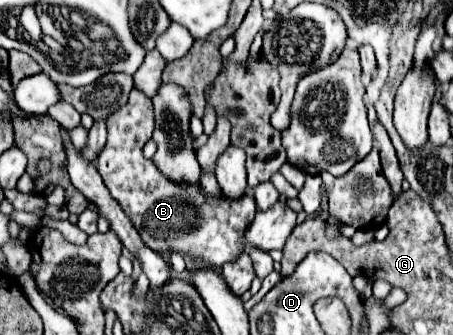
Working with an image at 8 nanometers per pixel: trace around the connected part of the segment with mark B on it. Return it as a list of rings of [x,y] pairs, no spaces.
[[[132,89],[128,103],[108,117],[106,125],[108,125],[108,141],[96,161],[98,173],[102,175],[104,185],[110,189],[112,197],[120,203],[122,211],[126,211],[128,219],[140,233],[142,241],[152,251],[162,255],[168,255],[168,253],[188,255],[196,263],[196,267],[204,267],[204,269],[218,269],[222,267],[222,263],[236,259],[242,253],[242,235],[256,215],[256,201],[250,193],[244,193],[238,199],[230,199],[224,193],[220,193],[218,197],[212,197],[198,185],[176,183],[166,175],[162,175],[162,171],[154,165],[154,161],[142,155],[142,147],[152,137],[152,131],[154,131],[154,111],[152,111],[152,101],[136,89]]]

